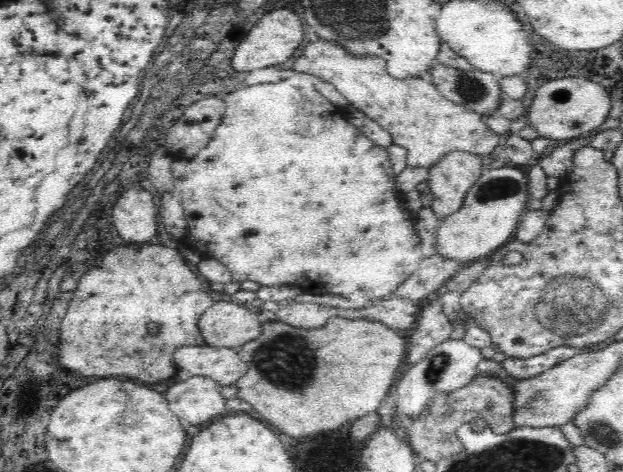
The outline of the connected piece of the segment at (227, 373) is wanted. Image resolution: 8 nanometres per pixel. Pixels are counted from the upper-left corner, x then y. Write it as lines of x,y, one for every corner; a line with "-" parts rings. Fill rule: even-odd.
188,345
174,353
174,361
191,377
204,376
221,387
236,383
247,371
246,363
235,348

